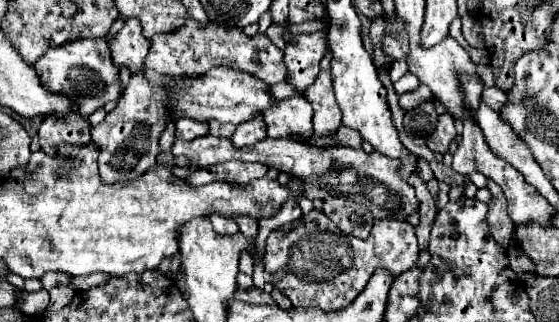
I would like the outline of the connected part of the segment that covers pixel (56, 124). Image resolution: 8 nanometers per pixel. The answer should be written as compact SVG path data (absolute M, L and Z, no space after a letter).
M79 112L69 114L63 120L57 118L47 118L43 120L39 128L39 140L41 140L41 150L47 154L55 154L59 144L75 144L75 146L85 146L91 142L89 134L89 122L79 116Z

